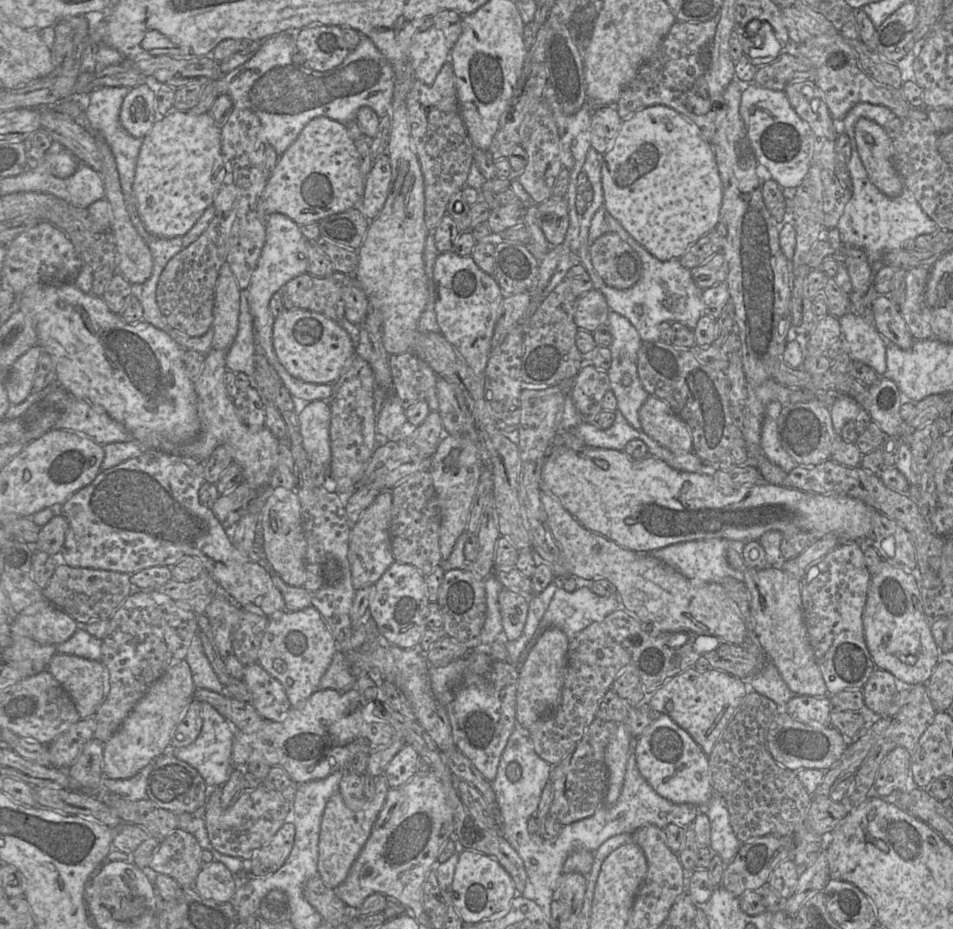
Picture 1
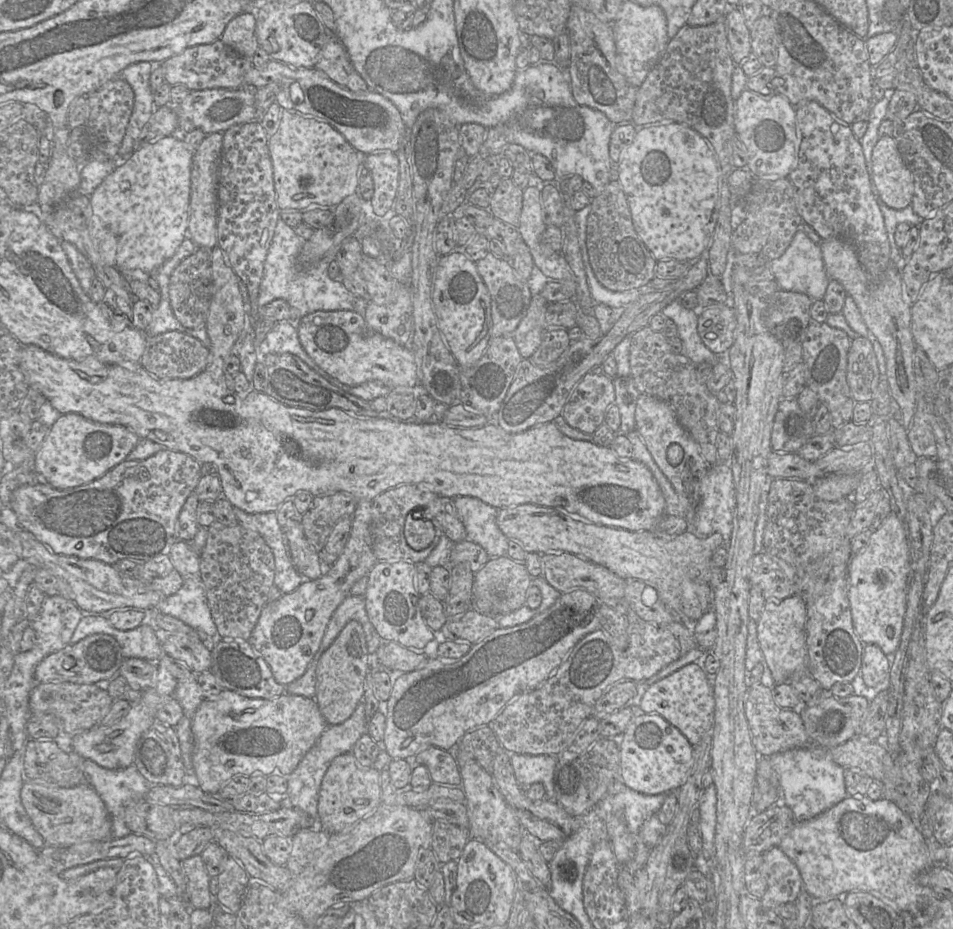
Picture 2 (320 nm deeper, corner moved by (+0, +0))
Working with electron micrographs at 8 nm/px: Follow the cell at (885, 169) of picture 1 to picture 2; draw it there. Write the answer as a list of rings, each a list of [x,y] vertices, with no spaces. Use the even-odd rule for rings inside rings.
[[[892,136],[880,137],[872,151],[873,181],[882,201],[900,210],[911,205],[914,182]]]

